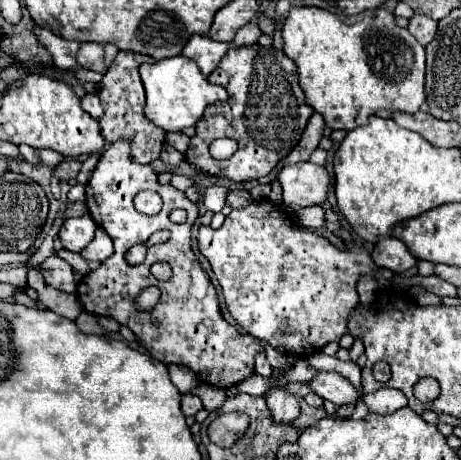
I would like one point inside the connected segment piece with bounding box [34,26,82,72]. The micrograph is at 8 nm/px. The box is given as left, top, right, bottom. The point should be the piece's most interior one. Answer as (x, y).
(63, 51)

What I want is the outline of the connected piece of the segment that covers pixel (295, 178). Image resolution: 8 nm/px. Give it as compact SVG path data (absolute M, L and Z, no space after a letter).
M308 160L284 166L278 174L278 180L284 188L284 204L292 210L324 202L330 184L326 168Z

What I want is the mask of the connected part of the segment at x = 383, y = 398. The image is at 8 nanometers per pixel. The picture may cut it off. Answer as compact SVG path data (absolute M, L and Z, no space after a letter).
M374 390L370 394L364 394L362 402L370 412L376 414L392 414L408 404L406 396L400 390Z

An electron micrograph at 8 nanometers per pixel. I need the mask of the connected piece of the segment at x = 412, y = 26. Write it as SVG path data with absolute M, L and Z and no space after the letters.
M414 14L410 18L410 24L408 24L408 32L422 44L426 46L428 42L432 42L434 34L436 34L436 26L438 22L428 18L428 16L422 16L422 14Z

